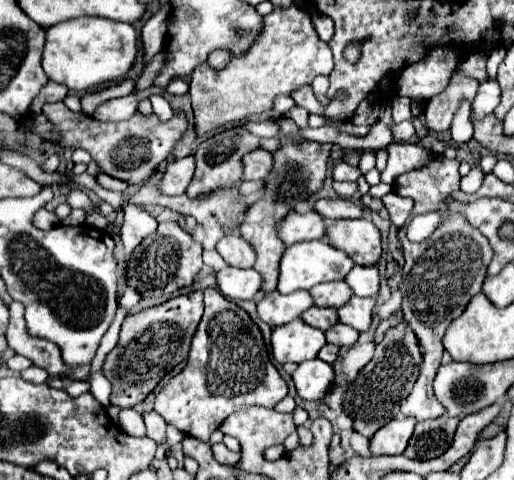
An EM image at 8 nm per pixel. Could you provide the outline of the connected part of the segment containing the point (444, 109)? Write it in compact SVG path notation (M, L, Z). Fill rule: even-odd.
M453 70L449 86L441 94L425 100L423 114L427 128L433 132L447 132L461 102L463 100L473 102L477 88L479 88L479 80L465 76L461 70Z

